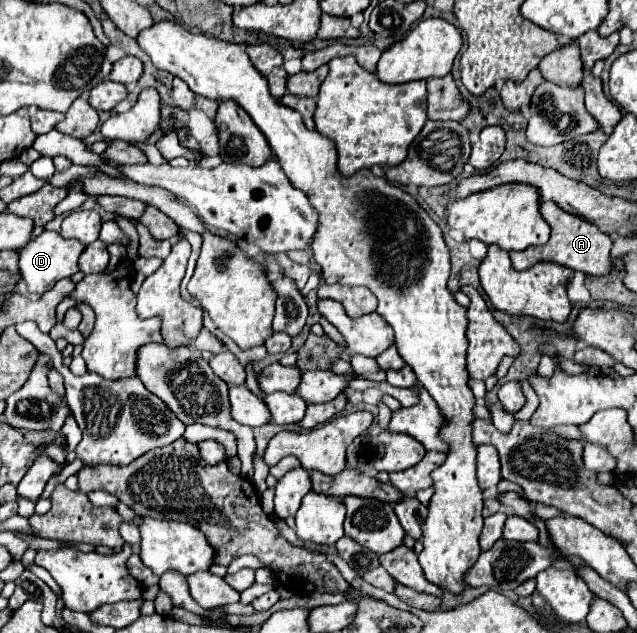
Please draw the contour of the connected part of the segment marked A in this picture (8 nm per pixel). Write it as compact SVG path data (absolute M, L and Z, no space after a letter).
M552 201L542 203L540 213L544 215L544 221L552 229L550 241L542 247L530 247L526 251L512 251L510 259L512 259L514 269L524 271L524 269L530 269L532 265L536 265L538 261L550 261L550 263L558 263L558 265L574 269L574 271L582 271L586 275L606 275L612 271L612 263L610 263L612 241L606 233L602 233L600 229L596 229L596 225L584 221L582 217L574 217L574 215L562 211Z

